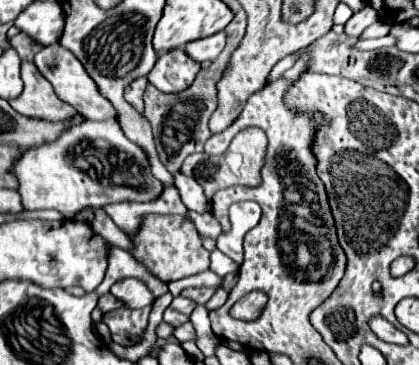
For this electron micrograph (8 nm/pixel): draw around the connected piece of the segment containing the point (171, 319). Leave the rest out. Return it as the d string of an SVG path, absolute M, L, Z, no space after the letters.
M165 309L165 315L163 315L163 321L165 323L169 323L169 325L173 325L173 327L179 327L179 325L183 325L185 321L189 321L185 315L181 315L181 313L177 313L175 309Z

